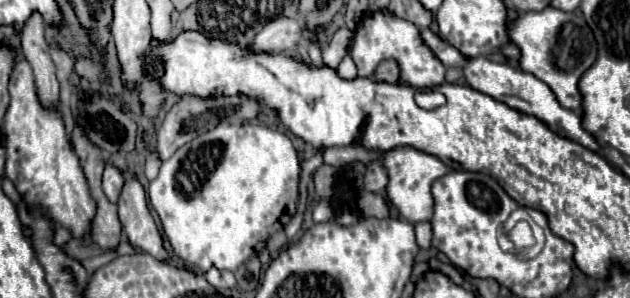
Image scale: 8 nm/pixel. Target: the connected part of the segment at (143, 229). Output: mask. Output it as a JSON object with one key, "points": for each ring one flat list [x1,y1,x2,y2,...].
{"points":[[128,175,122,191,118,195,118,217,132,243,132,247,150,253,152,257,164,261,168,255,162,247,162,237,148,211,144,187,136,175]]}

